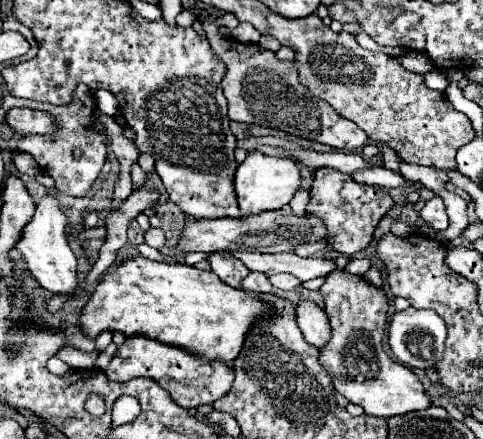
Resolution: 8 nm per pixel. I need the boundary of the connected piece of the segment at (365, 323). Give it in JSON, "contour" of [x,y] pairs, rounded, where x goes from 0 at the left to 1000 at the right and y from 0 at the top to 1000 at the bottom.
{"contour":[[[689,617],[665,649],[673,713],[685,731],[685,781],[665,800],[660,822],[681,845],[698,895],[727,918],[747,923],[760,945],[818,950],[851,936],[872,936],[892,923],[863,854],[818,827],[793,800],[793,763],[801,736],[801,677],[789,658],[760,645],[752,631],[723,626],[718,617]]]}

